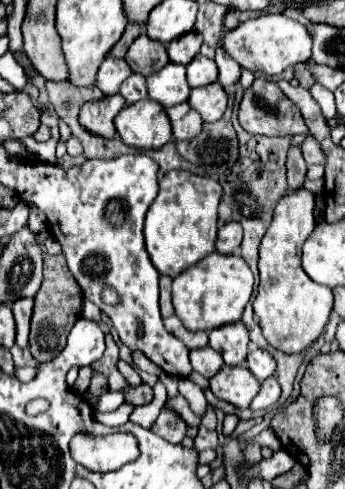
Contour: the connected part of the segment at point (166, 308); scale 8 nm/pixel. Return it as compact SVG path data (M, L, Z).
M160 276L160 310L164 318L174 314L172 300L170 300L170 282L172 282L170 276Z

